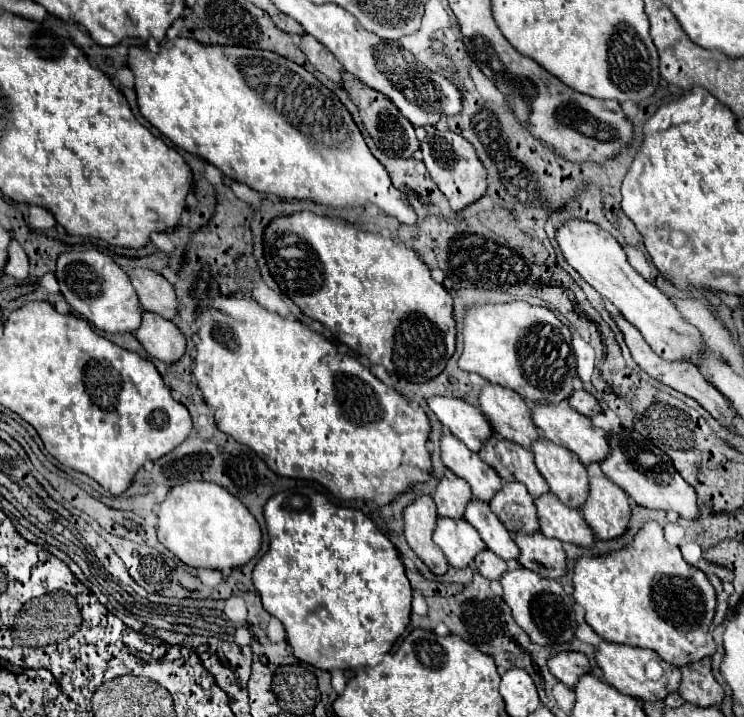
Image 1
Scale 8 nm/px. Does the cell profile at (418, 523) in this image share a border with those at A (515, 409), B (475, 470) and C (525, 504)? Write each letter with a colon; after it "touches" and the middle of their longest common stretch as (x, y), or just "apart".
A: apart
B: apart
C: apart

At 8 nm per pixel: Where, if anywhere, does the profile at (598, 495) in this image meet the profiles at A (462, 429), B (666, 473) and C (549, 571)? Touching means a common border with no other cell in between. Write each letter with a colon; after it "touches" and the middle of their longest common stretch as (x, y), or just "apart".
A: apart
B: touches (619, 486)
C: apart

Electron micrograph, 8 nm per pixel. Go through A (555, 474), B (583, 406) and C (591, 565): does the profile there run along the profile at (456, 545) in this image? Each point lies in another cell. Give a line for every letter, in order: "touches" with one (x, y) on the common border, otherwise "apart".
A: apart
B: apart
C: apart

